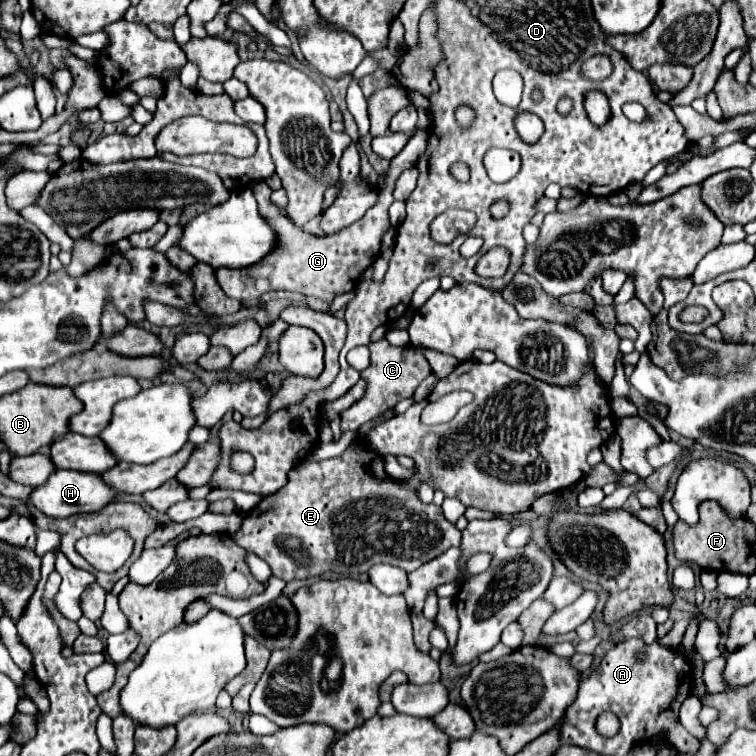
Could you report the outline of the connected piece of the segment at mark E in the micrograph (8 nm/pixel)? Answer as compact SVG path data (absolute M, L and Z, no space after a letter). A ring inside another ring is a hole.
M358 434L360 444L350 446L342 456L318 460L318 462L302 462L298 468L290 470L288 484L278 492L262 498L250 512L244 514L242 526L232 540L240 544L246 552L254 552L260 556L278 578L294 580L294 578L316 578L324 572L338 574L360 574L368 572L374 564L392 564L400 566L406 572L420 568L430 562L434 556L446 552L446 548L460 546L460 530L444 522L442 508L434 504L422 504L418 494L408 492L400 484L396 484L386 472L382 458L366 448L366 442Z

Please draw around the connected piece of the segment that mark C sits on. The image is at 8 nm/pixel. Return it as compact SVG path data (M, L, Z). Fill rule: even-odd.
M386 338L376 340L369 345L370 349L370 365L364 370L364 380L368 382L366 394L362 400L358 400L356 404L352 404L346 412L342 412L342 432L356 432L364 422L368 422L374 416L380 416L382 412L390 410L396 406L396 402L410 398L412 392L418 388L418 384L432 374L432 368L428 364L428 360L414 352L410 346L406 348L394 348L388 344Z

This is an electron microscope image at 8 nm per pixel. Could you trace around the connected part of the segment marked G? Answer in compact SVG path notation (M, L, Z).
M420 130L418 134L414 134L408 140L404 150L396 158L392 158L392 164L388 170L388 184L380 192L378 204L374 204L362 220L354 222L352 226L348 226L332 236L316 238L316 236L302 232L300 228L294 228L294 224L280 212L280 208L270 202L270 194L272 194L270 186L266 182L252 184L250 188L258 200L258 210L262 212L262 216L266 216L266 220L270 220L270 226L274 228L274 232L278 232L278 248L274 248L274 252L270 252L270 256L266 256L266 260L260 260L258 264L252 264L250 268L216 268L216 280L218 280L220 288L230 298L236 298L240 302L256 300L270 290L292 290L292 292L300 292L304 296L316 296L316 298L324 300L326 304L332 304L334 296L352 290L358 284L362 272L368 266L372 266L372 262L378 258L380 238L390 226L388 208L394 200L392 198L394 182L402 170L416 164L418 156L424 152L424 148L426 148L426 130Z

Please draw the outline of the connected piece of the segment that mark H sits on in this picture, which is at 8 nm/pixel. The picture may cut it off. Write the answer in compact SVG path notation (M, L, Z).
M56 470L46 484L36 486L30 492L28 502L36 506L42 514L50 518L68 518L74 514L84 514L84 512L98 512L106 504L114 500L116 492L112 492L110 486L104 484L100 474L86 474L86 472L72 472L72 470Z

